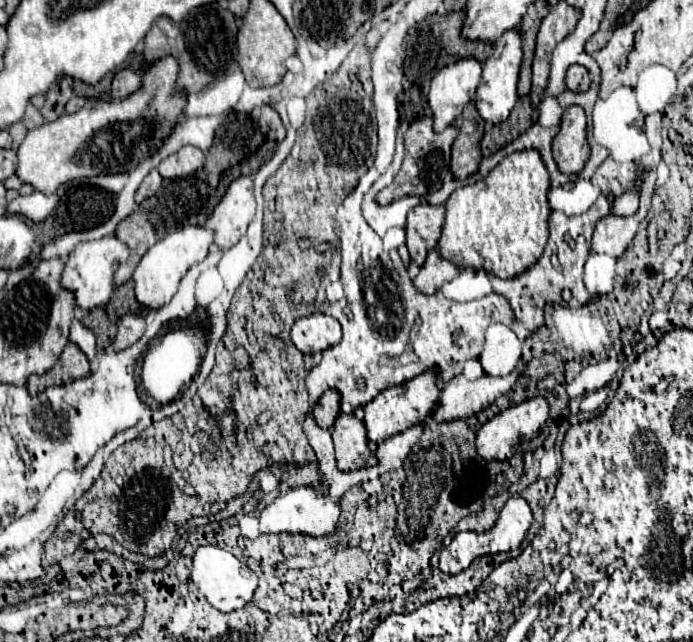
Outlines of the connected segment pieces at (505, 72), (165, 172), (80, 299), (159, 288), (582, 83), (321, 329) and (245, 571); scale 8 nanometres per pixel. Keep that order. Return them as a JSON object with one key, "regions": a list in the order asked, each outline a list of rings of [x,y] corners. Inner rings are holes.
{"regions":[[[[508,30],[494,42],[494,52],[492,56],[482,64],[482,80],[476,90],[476,100],[474,104],[478,106],[478,114],[484,122],[490,124],[500,124],[510,116],[510,110],[514,108],[518,94],[516,94],[516,84],[518,84],[518,70],[522,62],[522,44],[520,44],[520,34],[518,30]]],[[[184,146],[180,152],[164,158],[158,166],[162,178],[182,178],[194,174],[204,164],[204,152],[194,146]]],[[[114,236],[78,244],[66,260],[66,266],[64,266],[64,272],[62,272],[62,288],[70,290],[74,294],[76,306],[82,308],[84,312],[90,312],[94,308],[104,308],[106,302],[112,296],[112,290],[114,290],[112,276],[114,276],[118,264],[128,258],[128,254],[130,254],[128,246],[122,244]]],[[[188,226],[188,228],[180,228],[168,236],[164,236],[162,240],[158,240],[138,262],[136,270],[134,270],[134,294],[136,300],[152,310],[162,308],[164,304],[168,304],[172,300],[172,296],[178,290],[178,284],[182,280],[182,276],[190,270],[190,266],[202,262],[208,254],[208,248],[214,240],[214,232],[204,228],[204,226]]],[[[574,64],[568,68],[566,72],[566,86],[572,92],[586,92],[590,86],[590,78],[588,78],[588,70],[580,64]]],[[[314,312],[312,316],[298,318],[294,322],[290,338],[302,354],[316,354],[338,344],[342,338],[342,330],[336,318],[322,312]]],[[[202,546],[194,554],[192,582],[198,586],[198,590],[206,596],[206,600],[216,610],[220,610],[220,612],[234,612],[234,610],[246,606],[252,600],[252,594],[256,590],[258,578],[246,564],[242,564],[230,552],[218,548],[218,546]]]]}

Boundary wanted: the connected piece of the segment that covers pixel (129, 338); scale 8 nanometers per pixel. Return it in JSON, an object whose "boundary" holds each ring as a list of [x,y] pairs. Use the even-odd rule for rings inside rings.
{"boundary":[[[126,314],[126,316],[118,322],[118,334],[116,334],[116,338],[114,338],[114,350],[120,352],[120,350],[124,350],[124,348],[134,346],[134,344],[140,340],[140,336],[144,334],[144,330],[146,330],[144,318],[140,318],[140,316],[136,316],[136,314]]]}

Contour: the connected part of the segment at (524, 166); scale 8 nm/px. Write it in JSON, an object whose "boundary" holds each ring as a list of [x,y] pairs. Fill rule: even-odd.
{"boundary":[[[524,150],[506,156],[484,180],[472,186],[458,188],[450,194],[448,202],[444,204],[446,220],[442,226],[442,236],[438,240],[438,252],[456,266],[486,270],[498,278],[514,278],[514,274],[522,274],[522,270],[528,270],[530,266],[534,266],[534,262],[538,262],[548,242],[548,188],[550,178],[536,150]]]}

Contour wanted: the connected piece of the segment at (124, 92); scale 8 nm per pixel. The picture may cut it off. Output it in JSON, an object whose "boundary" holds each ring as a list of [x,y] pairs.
{"boundary":[[[124,68],[116,74],[116,78],[112,82],[112,96],[122,100],[122,98],[128,98],[130,94],[134,94],[138,88],[142,88],[140,74],[136,76],[136,72],[132,72],[130,68]]]}

